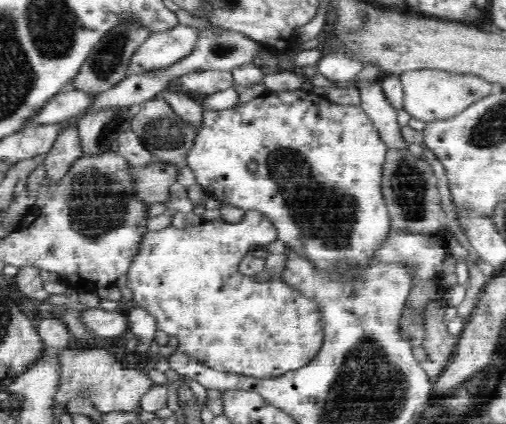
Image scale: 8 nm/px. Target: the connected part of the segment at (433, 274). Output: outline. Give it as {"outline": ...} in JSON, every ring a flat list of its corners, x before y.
{"outline":[[392,231,389,233,389,239,385,242,385,245,381,247,377,252,375,261,391,261,401,260,403,262,415,262,417,263,418,271,420,273,417,276,417,280,423,278,438,278,438,273,441,271,441,260,447,253,447,240,443,235,439,233,427,234,427,233,407,233]]}

